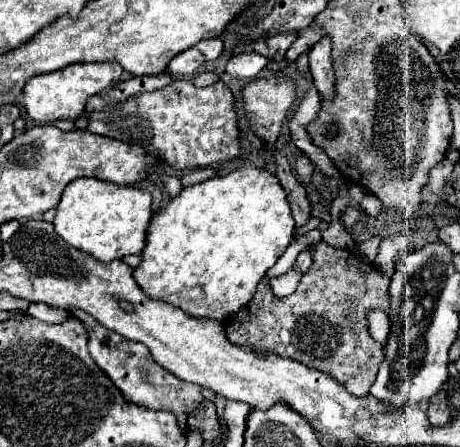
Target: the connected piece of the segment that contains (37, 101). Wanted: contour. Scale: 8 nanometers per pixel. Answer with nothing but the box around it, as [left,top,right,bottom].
[22,63,122,123]

